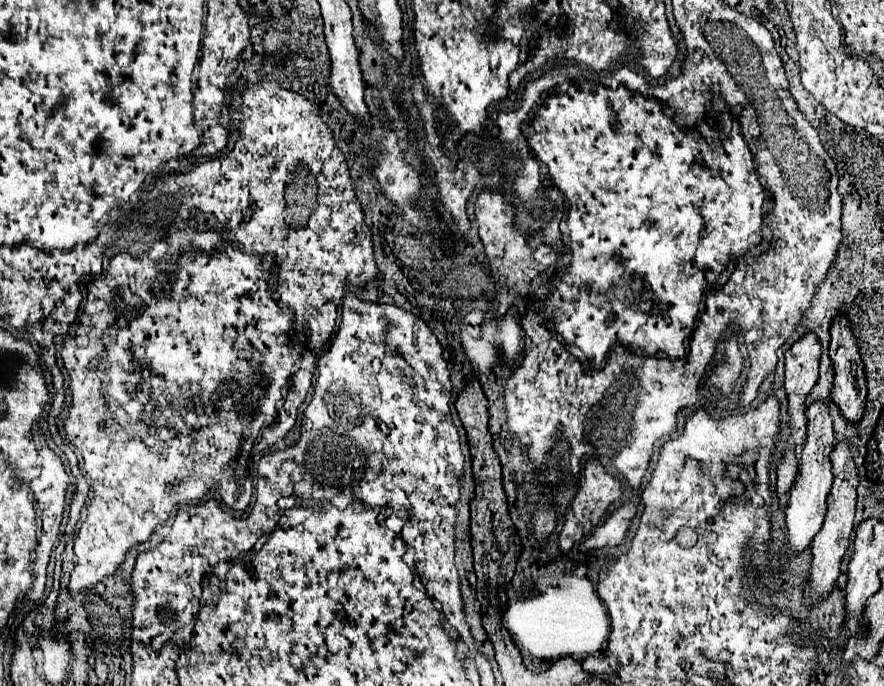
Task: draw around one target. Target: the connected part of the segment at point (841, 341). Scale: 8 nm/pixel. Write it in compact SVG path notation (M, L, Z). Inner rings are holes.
M841 315L835 317L833 325L831 325L831 347L829 347L829 357L833 361L833 369L835 369L835 381L833 381L833 389L831 389L831 399L839 405L841 415L849 421L849 423L857 423L863 417L865 411L865 403L867 403L867 385L865 385L865 371L863 371L863 361L859 357L859 349L855 343L855 337L849 329L849 321Z

